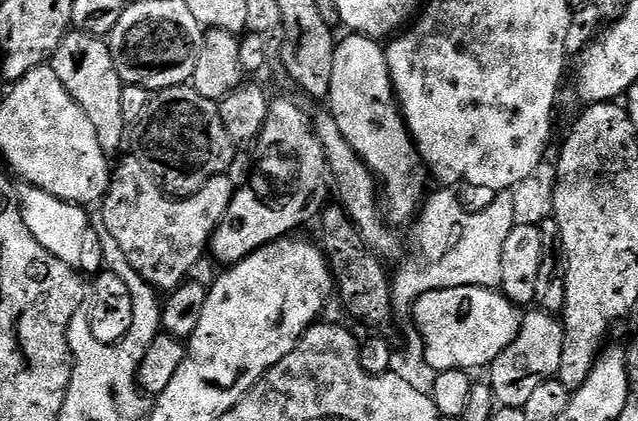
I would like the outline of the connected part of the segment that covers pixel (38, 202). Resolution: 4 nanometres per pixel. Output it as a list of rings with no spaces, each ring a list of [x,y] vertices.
[[[22,182],[17,187],[16,193],[17,201],[21,204],[21,216],[27,229],[31,229],[31,237],[35,237],[35,241],[39,241],[39,245],[43,245],[47,253],[59,257],[59,261],[63,261],[67,266],[82,272],[91,270],[93,258],[98,258],[99,246],[90,212],[85,212],[88,210],[84,206],[63,201],[27,182]]]

